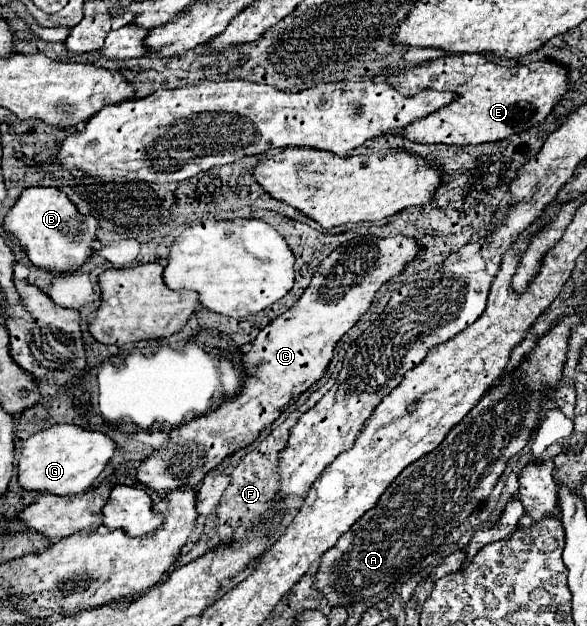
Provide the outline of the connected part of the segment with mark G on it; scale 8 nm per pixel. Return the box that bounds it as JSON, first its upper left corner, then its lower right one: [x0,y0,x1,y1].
[18,425,114,495]

